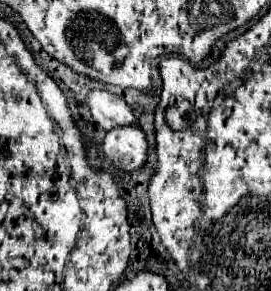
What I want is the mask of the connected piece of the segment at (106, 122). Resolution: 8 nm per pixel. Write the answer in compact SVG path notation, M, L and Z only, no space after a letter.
M93 90L89 94L87 102L89 102L95 122L103 130L111 130L115 126L137 126L137 118L135 118L133 110L125 104L125 100L121 100L115 94L109 94L103 90Z

